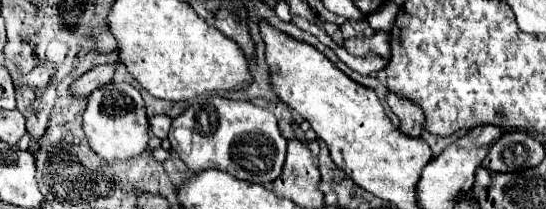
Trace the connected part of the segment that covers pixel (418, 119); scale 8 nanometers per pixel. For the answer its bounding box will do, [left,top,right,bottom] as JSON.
[389,93,425,137]

